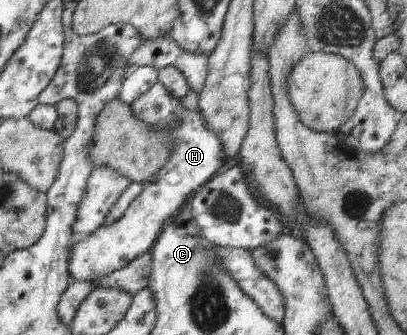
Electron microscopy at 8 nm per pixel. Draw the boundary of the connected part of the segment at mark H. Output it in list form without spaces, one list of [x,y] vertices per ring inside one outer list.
[[[158,82],[145,92],[132,104],[132,109],[142,121],[172,132],[172,156],[155,181],[143,183],[144,192],[129,206],[120,221],[104,225],[72,248],[69,268],[73,279],[93,282],[99,277],[116,273],[141,255],[151,252],[160,232],[168,224],[169,216],[185,202],[187,194],[197,190],[214,175],[213,172],[217,172],[219,166],[223,166],[222,146],[218,136],[206,127],[197,111],[182,108],[179,99],[173,98],[163,84]]]

